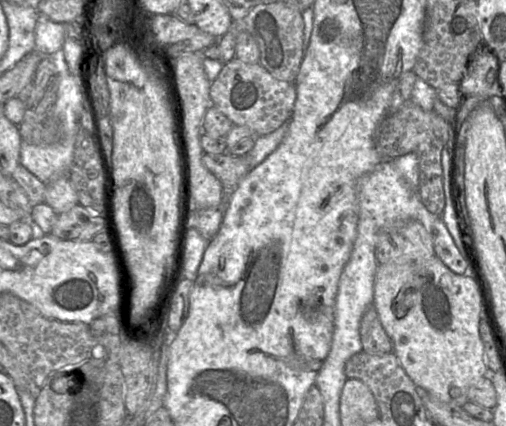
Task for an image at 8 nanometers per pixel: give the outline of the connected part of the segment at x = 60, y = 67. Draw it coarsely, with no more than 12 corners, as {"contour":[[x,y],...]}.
{"contour":[[40,16],[35,50],[49,57],[58,73],[68,68],[62,53],[64,24]]}

